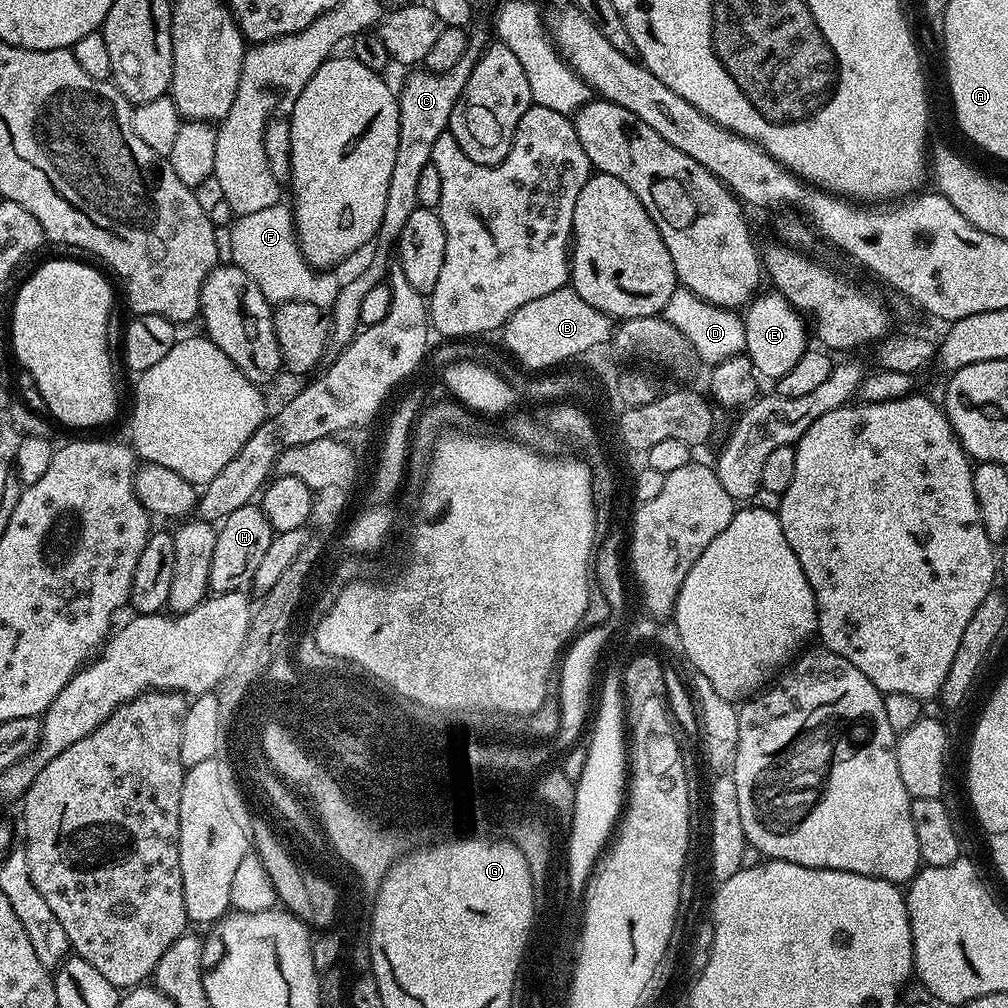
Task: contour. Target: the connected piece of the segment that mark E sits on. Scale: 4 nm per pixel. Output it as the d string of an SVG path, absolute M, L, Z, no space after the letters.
M768 290L766 294L762 292L753 297L752 303L747 305L743 313L743 318L746 330L744 352L759 377L764 376L770 382L780 380L808 350L807 321L780 292Z

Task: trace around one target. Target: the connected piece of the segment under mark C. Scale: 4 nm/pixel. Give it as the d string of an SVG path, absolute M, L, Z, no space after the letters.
M470 50L450 71L437 74L427 70L416 70L412 77L398 88L400 102L400 137L398 138L398 154L394 154L394 170L390 173L390 190L386 190L386 210L382 210L382 222L374 237L376 257L357 274L353 280L345 279L340 285L338 298L330 309L330 340L333 345L343 346L356 338L361 331L360 315L362 314L362 298L366 298L369 290L374 290L386 276L390 261L388 251L397 247L402 226L406 226L410 214L420 207L418 202L418 181L422 169L432 162L434 142L443 132L448 131L448 119L454 110L454 102L462 94L466 82L476 63L477 53Z

